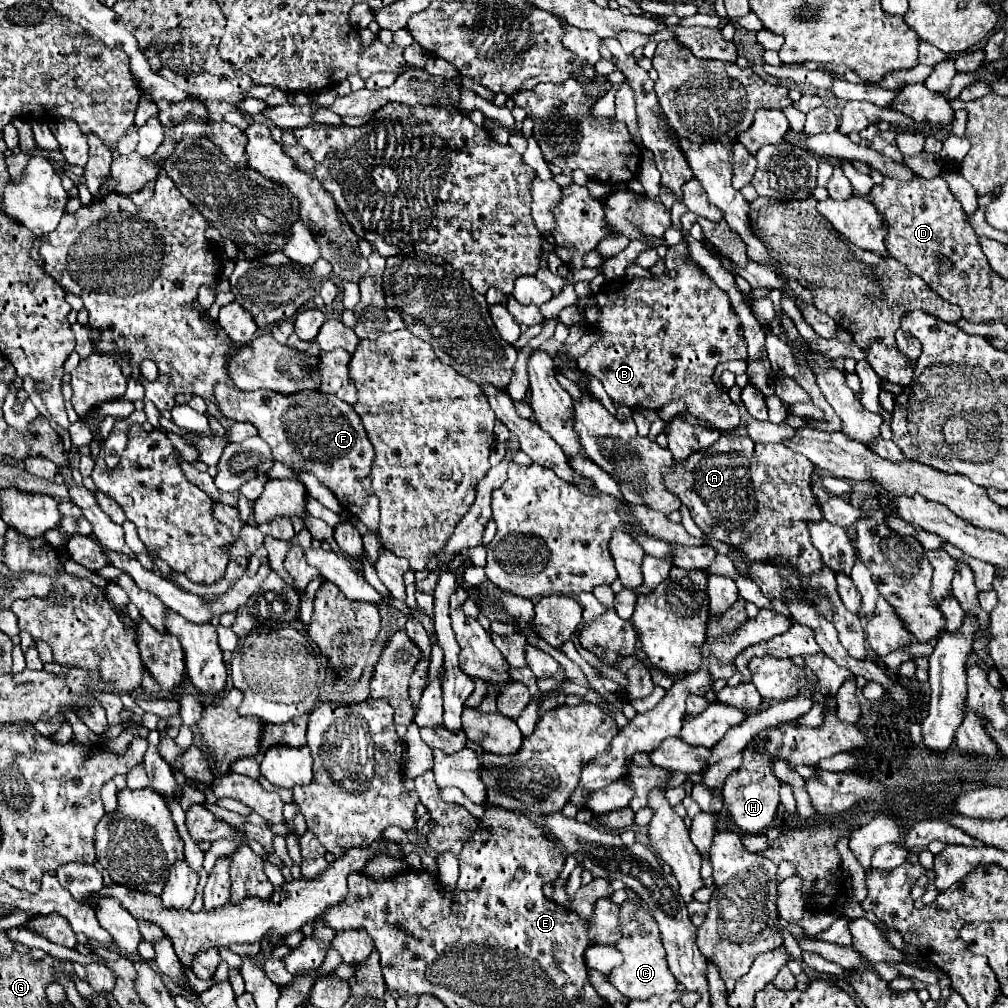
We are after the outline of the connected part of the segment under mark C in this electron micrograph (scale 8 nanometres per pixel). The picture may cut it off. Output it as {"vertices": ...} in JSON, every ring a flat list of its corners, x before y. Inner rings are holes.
{"vertices":[[628,899,620,909,620,925,622,925,622,941,618,941,616,947,622,951,622,965,614,967,606,979,622,995,630,999,648,999,652,995,676,991,678,981,668,969,666,951,662,947,662,939,658,933,658,923,650,915,650,911,644,905]]}

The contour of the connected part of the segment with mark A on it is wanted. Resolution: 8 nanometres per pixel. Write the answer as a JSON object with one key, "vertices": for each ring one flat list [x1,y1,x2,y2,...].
{"vertices":[[724,431,712,449,694,453,686,465,664,473,664,485,690,509,694,523,712,539,738,545,750,559,778,557,800,573,818,573,824,565,810,543,808,521,820,521,820,505,810,491,814,465,786,445,754,443,744,431]]}

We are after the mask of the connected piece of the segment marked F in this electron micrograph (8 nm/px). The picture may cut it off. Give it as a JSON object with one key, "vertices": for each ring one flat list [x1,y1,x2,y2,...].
{"vertices":[[218,385,216,401,224,417,252,423,260,437,270,445,274,459,286,467,306,471,318,477,322,485,334,491,340,505,358,517,370,533,378,527,378,497,372,493,370,469,374,447,360,421,360,415,336,395,320,391,302,391,290,397,262,391,240,391]]}

